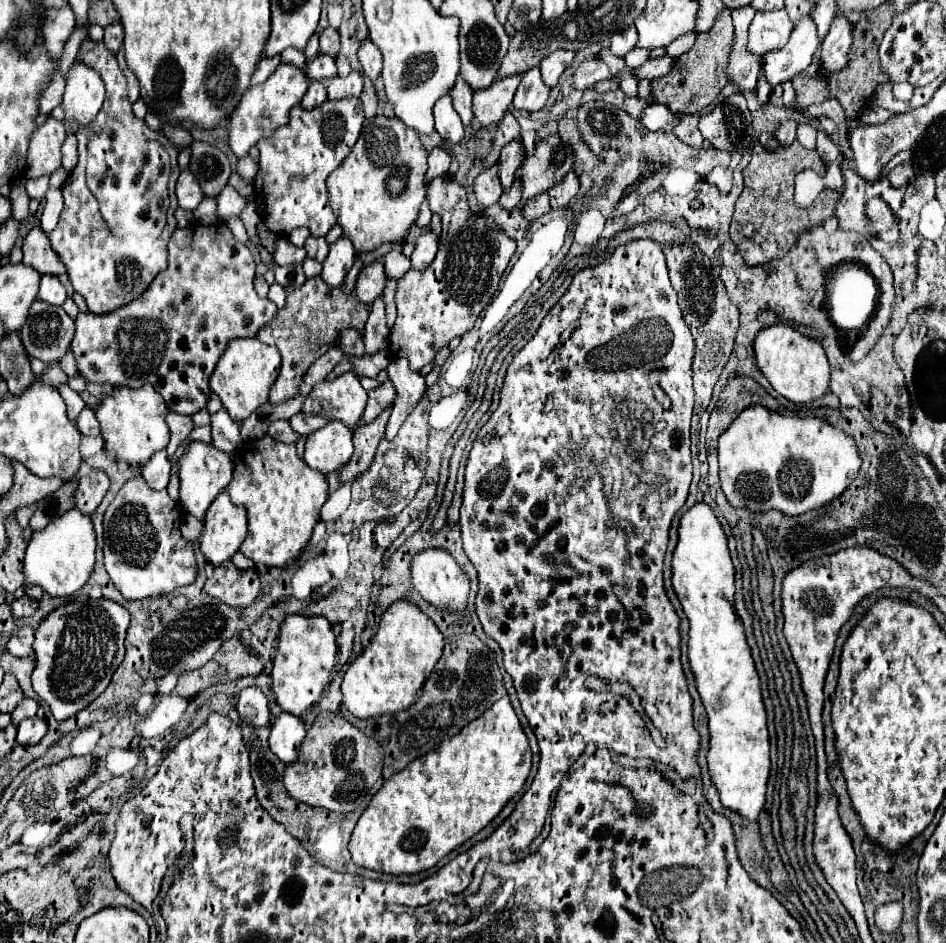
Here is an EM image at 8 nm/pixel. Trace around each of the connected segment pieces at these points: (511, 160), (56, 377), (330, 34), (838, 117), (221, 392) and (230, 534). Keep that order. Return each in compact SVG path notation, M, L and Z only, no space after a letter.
M515 139L515 141L507 143L507 145L501 149L501 159L499 159L499 163L501 163L501 173L499 173L499 177L501 177L503 189L509 189L509 187L511 187L511 183L513 183L513 179L515 179L515 171L517 171L517 167L521 165L523 159L525 159L525 149L523 149L521 139Z
M53 364L47 369L39 378L39 381L43 383L49 383L54 386L58 386L61 383L67 383L68 377L66 373L59 367L59 364Z
M327 27L319 37L319 49L331 57L339 53L339 31L333 27Z
M825 99L823 103L805 109L805 113L809 113L811 117L819 117L819 115L831 117L831 119L837 123L837 133L839 133L841 129L845 131L845 115L843 115L843 107L839 105L837 99Z
M257 337L231 339L217 361L209 385L211 391L215 391L223 401L227 413L235 421L243 421L269 399L269 389L279 375L279 367L281 367L281 355L275 345L265 345Z
M223 491L215 497L203 519L203 531L199 535L201 553L209 563L219 565L231 559L245 539L247 521L245 509L235 505L231 497Z

